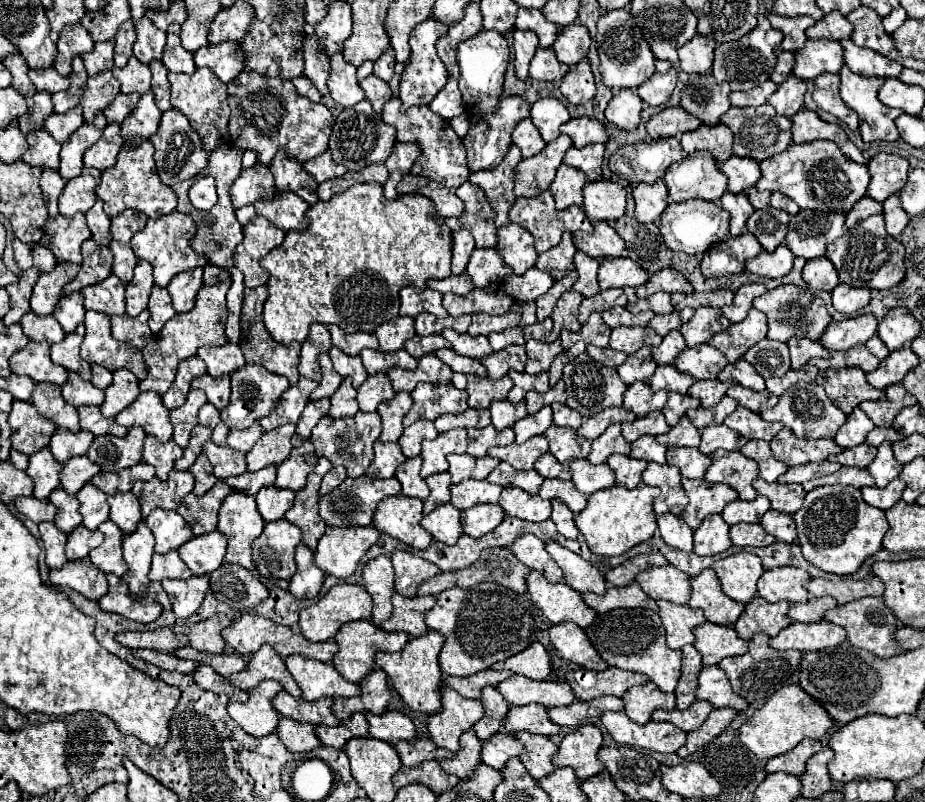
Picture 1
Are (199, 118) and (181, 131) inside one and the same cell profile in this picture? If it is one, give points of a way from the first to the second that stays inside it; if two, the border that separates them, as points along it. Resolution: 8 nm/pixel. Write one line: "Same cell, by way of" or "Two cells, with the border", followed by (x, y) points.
Two cells, with the border (172, 108), (177, 109), (188, 118), (192, 129), (200, 136), (204, 151), (207, 151), (209, 154)

